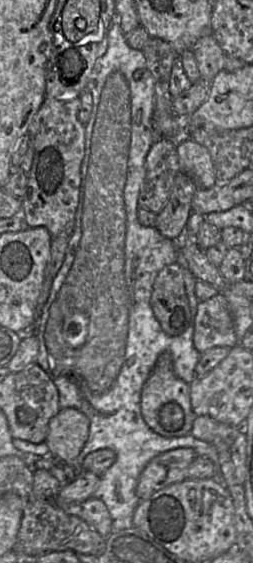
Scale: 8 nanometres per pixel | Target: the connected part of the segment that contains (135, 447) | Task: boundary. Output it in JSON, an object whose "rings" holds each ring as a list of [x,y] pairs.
{"rings":[[[117,16],[108,31],[107,49],[96,60],[85,90],[91,93],[93,105],[89,121],[85,124],[85,149],[80,169],[74,229],[40,318],[34,322],[34,336],[38,342],[35,364],[53,380],[58,391],[60,409],[75,408],[89,420],[88,436],[79,455],[71,463],[65,464],[76,470],[84,470],[82,463],[89,453],[100,449],[114,451],[115,461],[99,476],[92,497],[104,502],[112,520],[113,531],[120,531],[133,527],[133,515],[140,503],[136,486],[142,470],[152,458],[177,448],[192,448],[197,455],[209,458],[216,466],[219,457],[213,444],[191,434],[164,437],[154,433],[141,415],[141,391],[161,353],[169,352],[172,355],[174,373],[183,382],[189,384],[195,379],[195,367],[201,354],[193,344],[192,314],[195,313],[199,300],[195,294],[197,279],[188,268],[182,268],[191,311],[188,327],[177,336],[167,335],[150,306],[153,282],[163,267],[176,262],[177,243],[162,236],[154,226],[141,225],[137,219],[138,197],[146,173],[146,156],[155,141],[152,126],[154,78],[147,68],[143,51],[128,45]]]}

